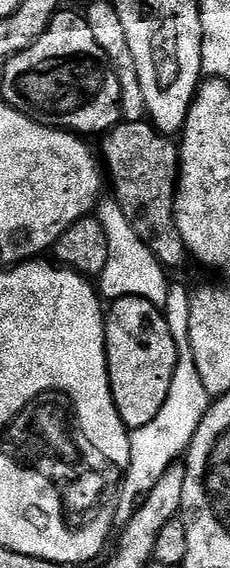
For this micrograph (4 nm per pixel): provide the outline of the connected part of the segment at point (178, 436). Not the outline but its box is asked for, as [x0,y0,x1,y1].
[94,198,210,525]

